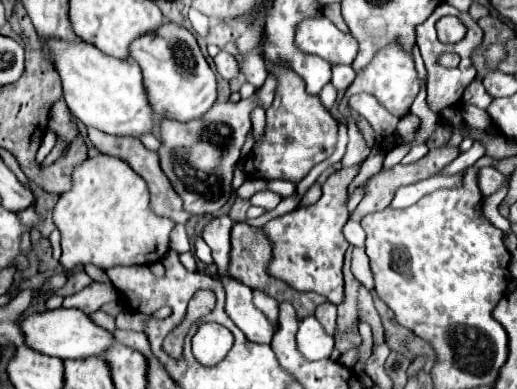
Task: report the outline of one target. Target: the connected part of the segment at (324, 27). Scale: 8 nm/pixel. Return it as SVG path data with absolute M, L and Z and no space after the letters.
M310 17L296 27L296 47L304 53L330 59L332 65L352 65L358 45L350 33L342 33L328 17Z

